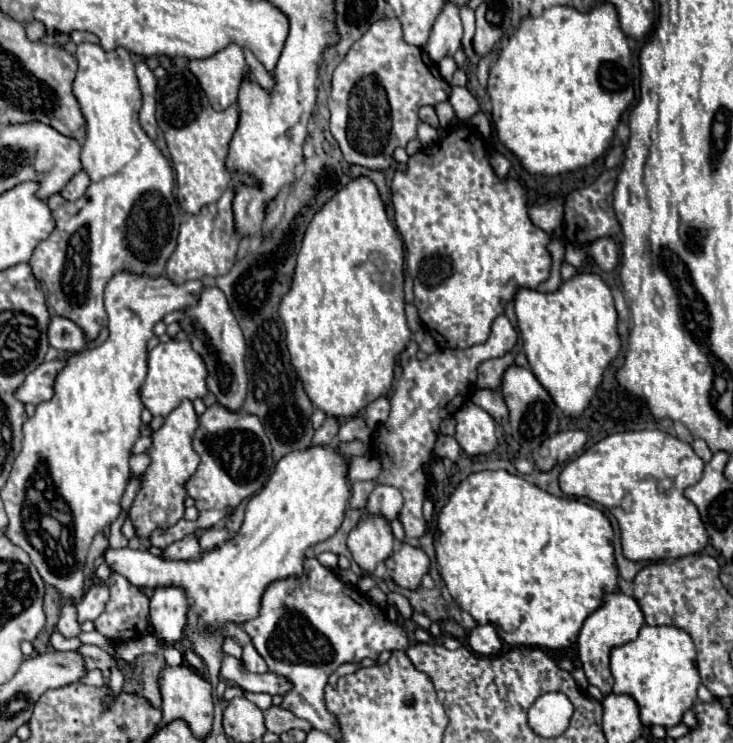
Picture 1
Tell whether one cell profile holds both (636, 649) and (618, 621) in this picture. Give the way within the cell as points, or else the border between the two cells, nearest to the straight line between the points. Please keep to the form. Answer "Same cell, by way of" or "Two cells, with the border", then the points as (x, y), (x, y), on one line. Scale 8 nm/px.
Two cells, with the border (612, 693), (614, 680), (610, 671), (611, 650), (615, 646), (621, 646), (621, 644), (635, 640), (639, 630), (645, 624)

